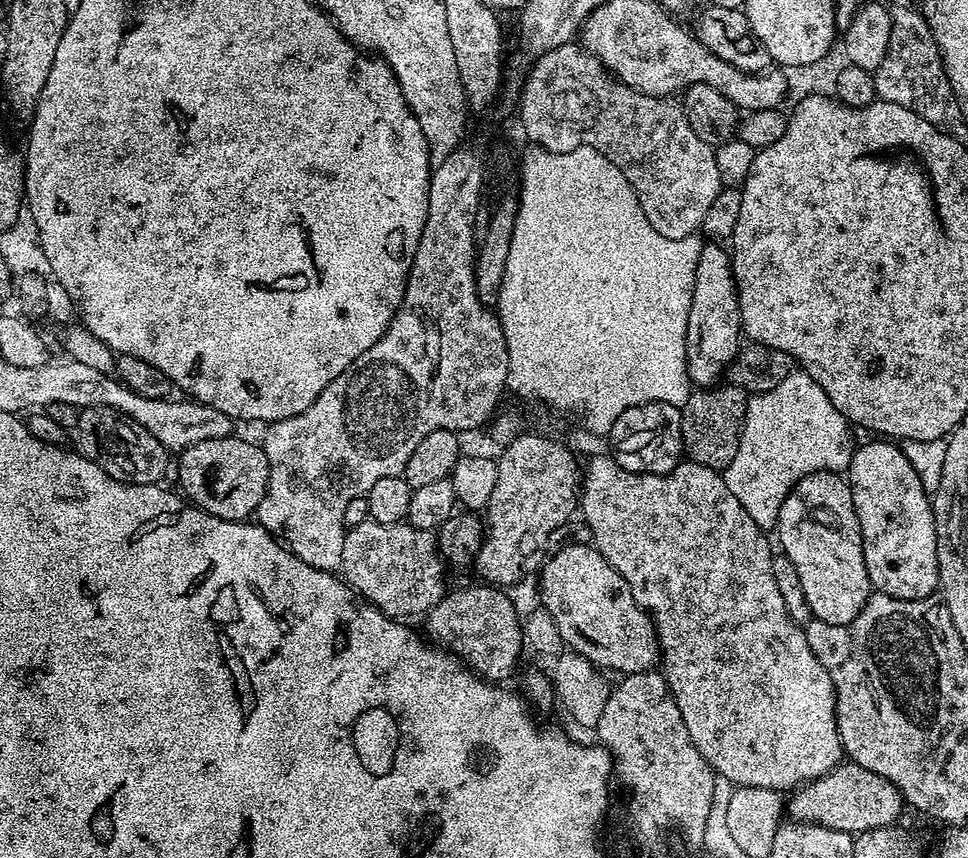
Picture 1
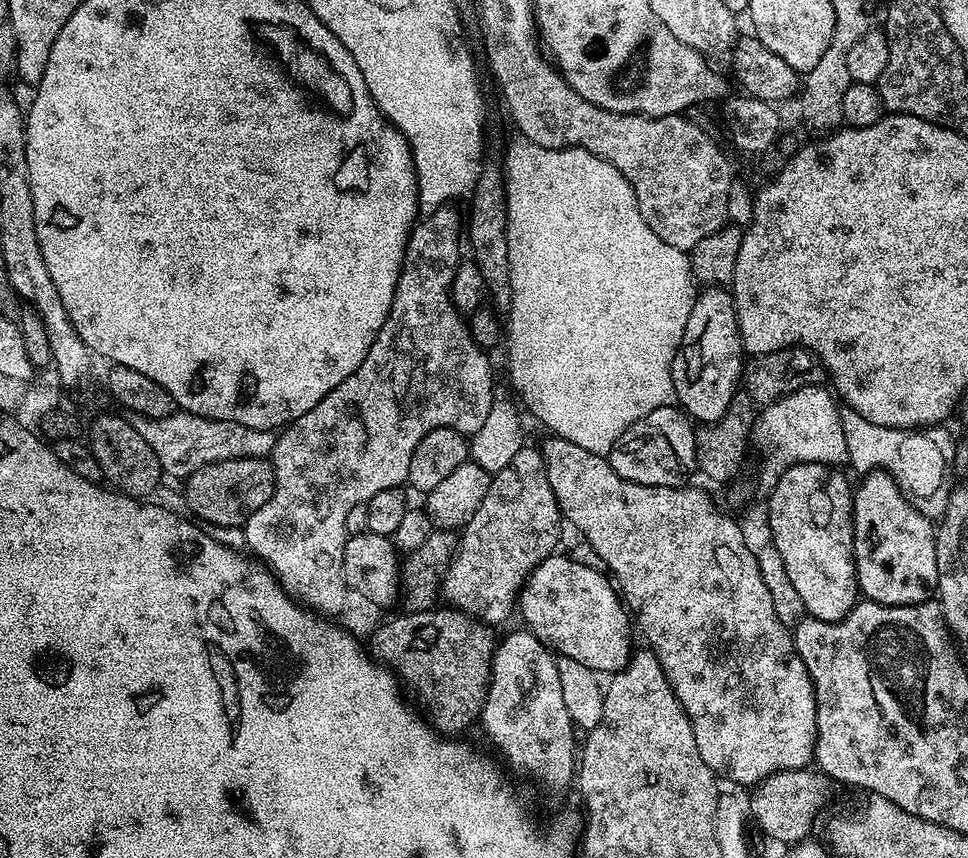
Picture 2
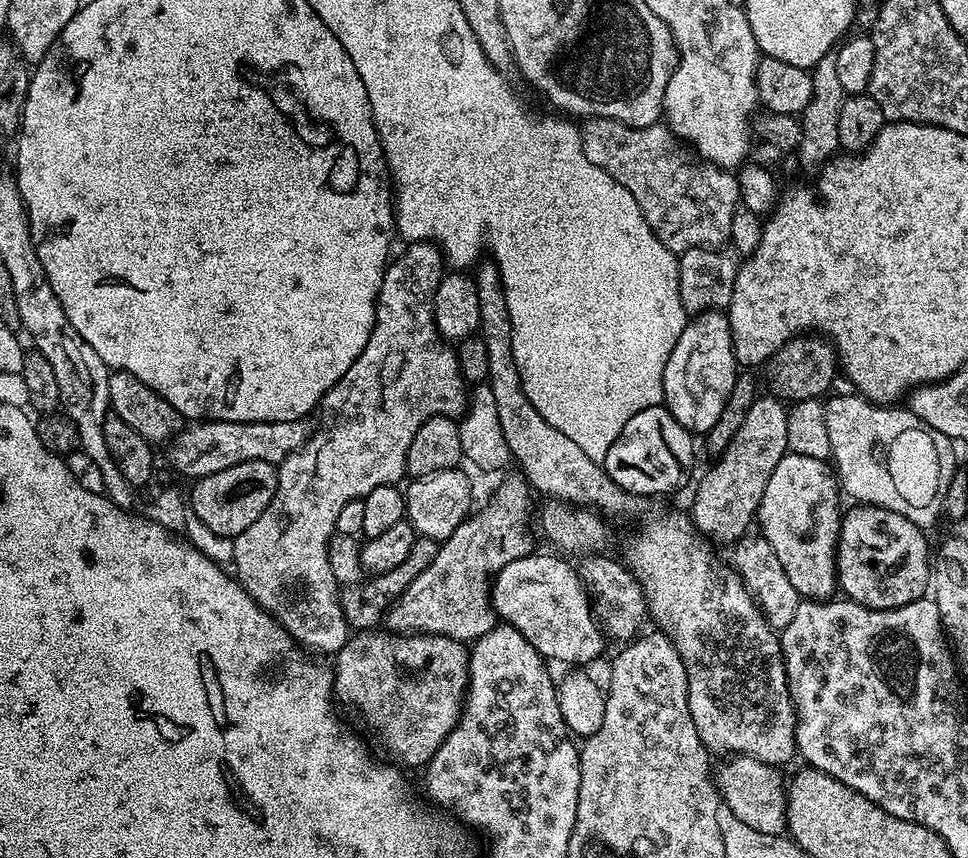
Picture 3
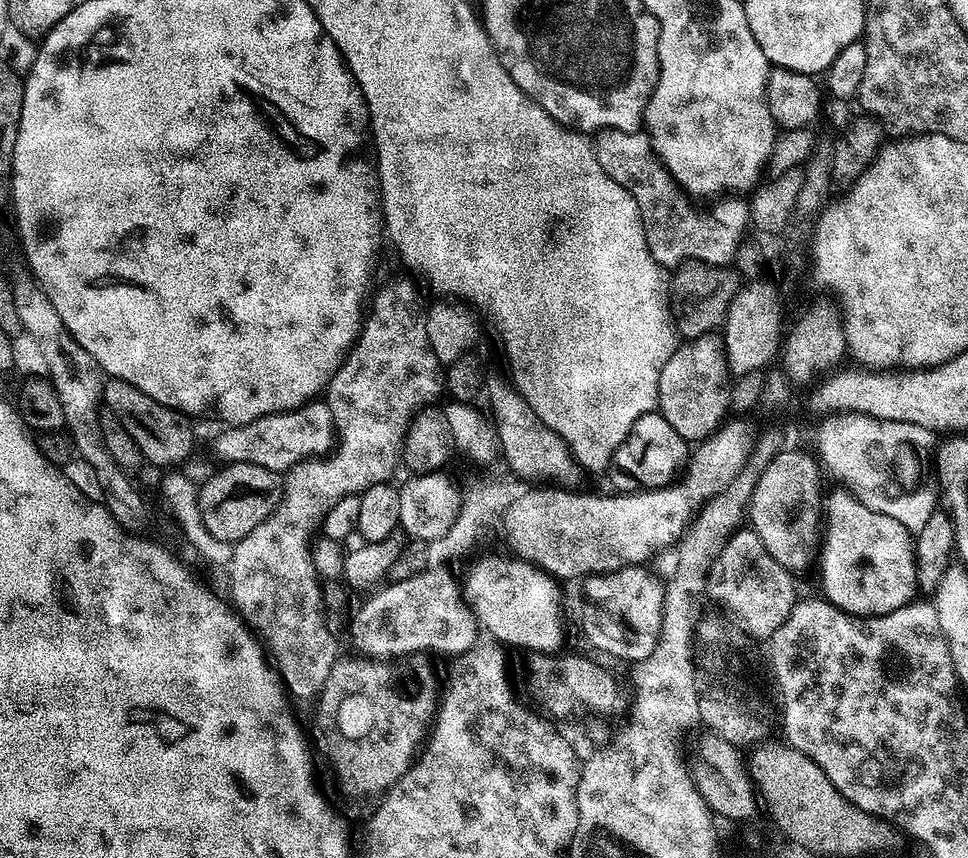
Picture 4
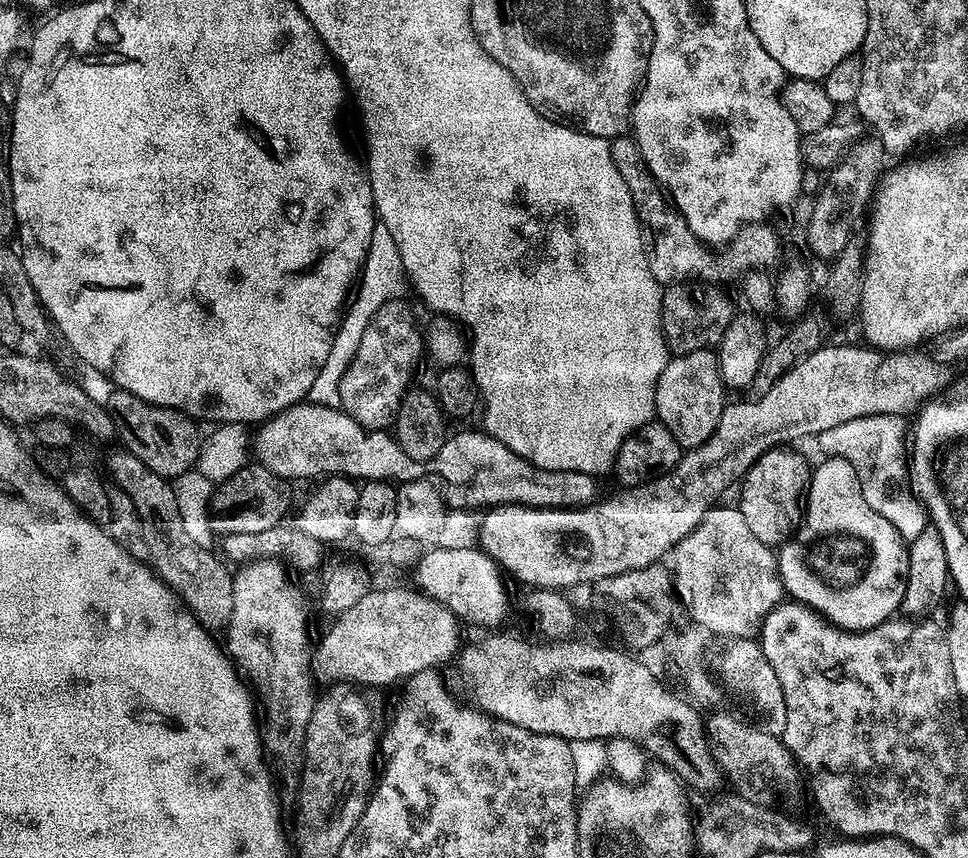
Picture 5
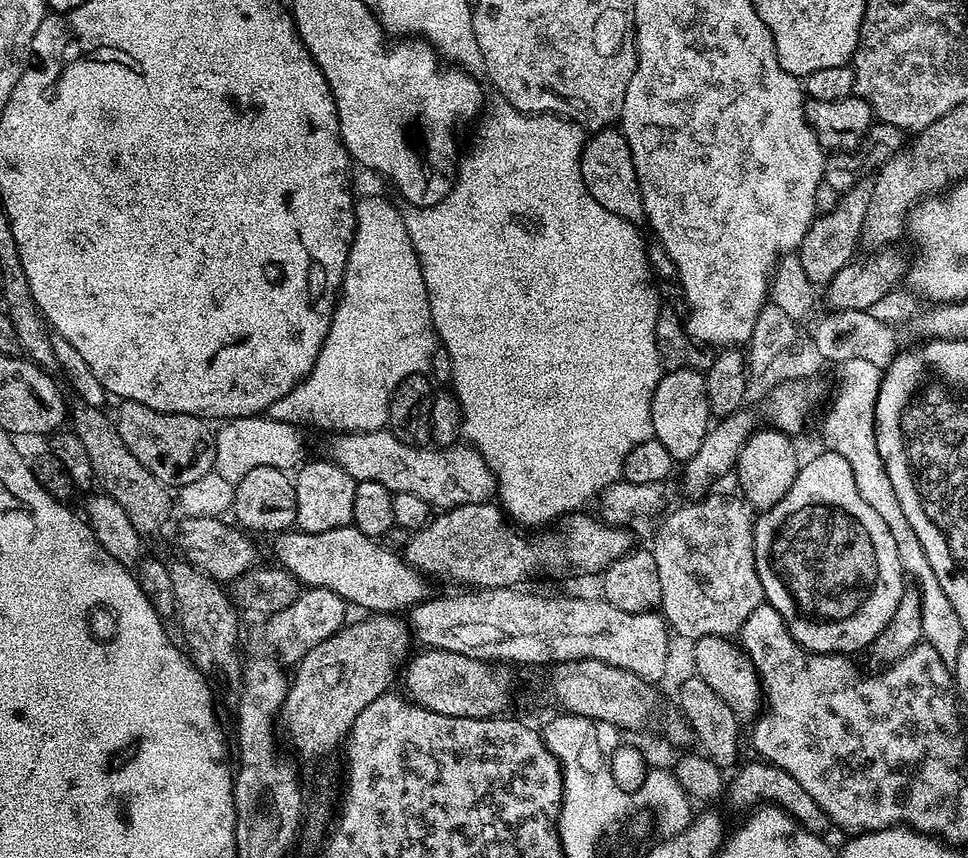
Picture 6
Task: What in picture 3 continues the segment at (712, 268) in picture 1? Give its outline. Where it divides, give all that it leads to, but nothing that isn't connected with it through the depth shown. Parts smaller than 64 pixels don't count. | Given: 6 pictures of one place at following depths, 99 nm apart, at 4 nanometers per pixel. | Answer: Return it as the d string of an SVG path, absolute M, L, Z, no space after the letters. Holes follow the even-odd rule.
M720 310L693 315L666 362L663 407L678 418L686 431L707 434L714 422L722 418L722 410L726 410L737 375L738 365L727 315Z

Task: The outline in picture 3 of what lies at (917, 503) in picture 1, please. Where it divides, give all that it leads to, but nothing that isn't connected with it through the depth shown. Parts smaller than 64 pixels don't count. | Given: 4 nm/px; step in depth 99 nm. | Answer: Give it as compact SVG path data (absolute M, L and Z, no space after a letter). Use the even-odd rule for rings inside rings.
M852 507L856 508L843 513L840 545L836 547L839 591L868 608L901 608L921 599L930 588L930 552L928 556L925 529L885 508Z

